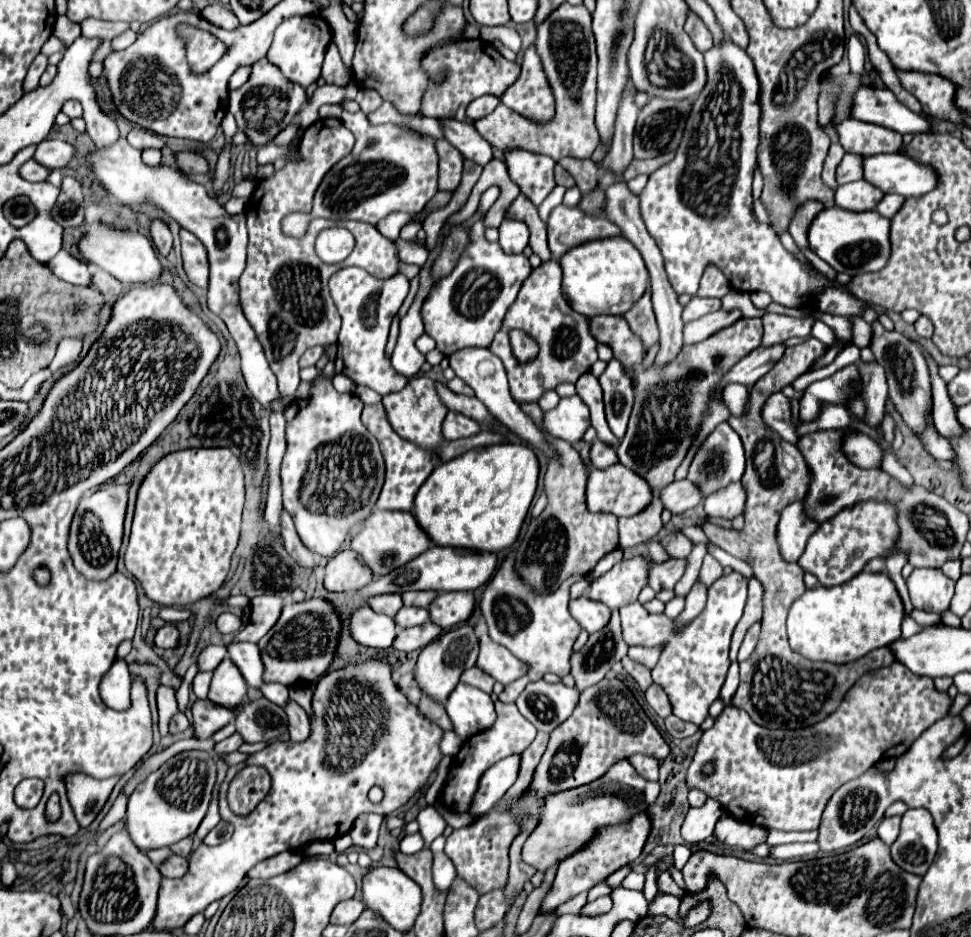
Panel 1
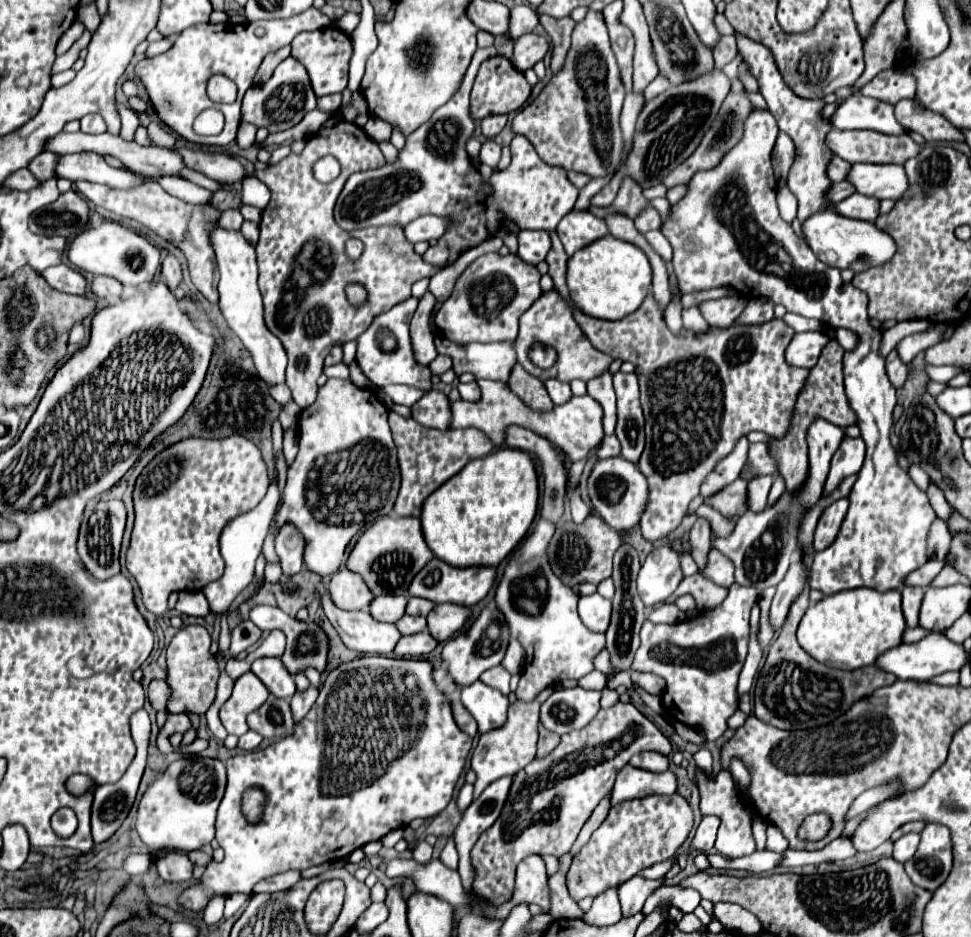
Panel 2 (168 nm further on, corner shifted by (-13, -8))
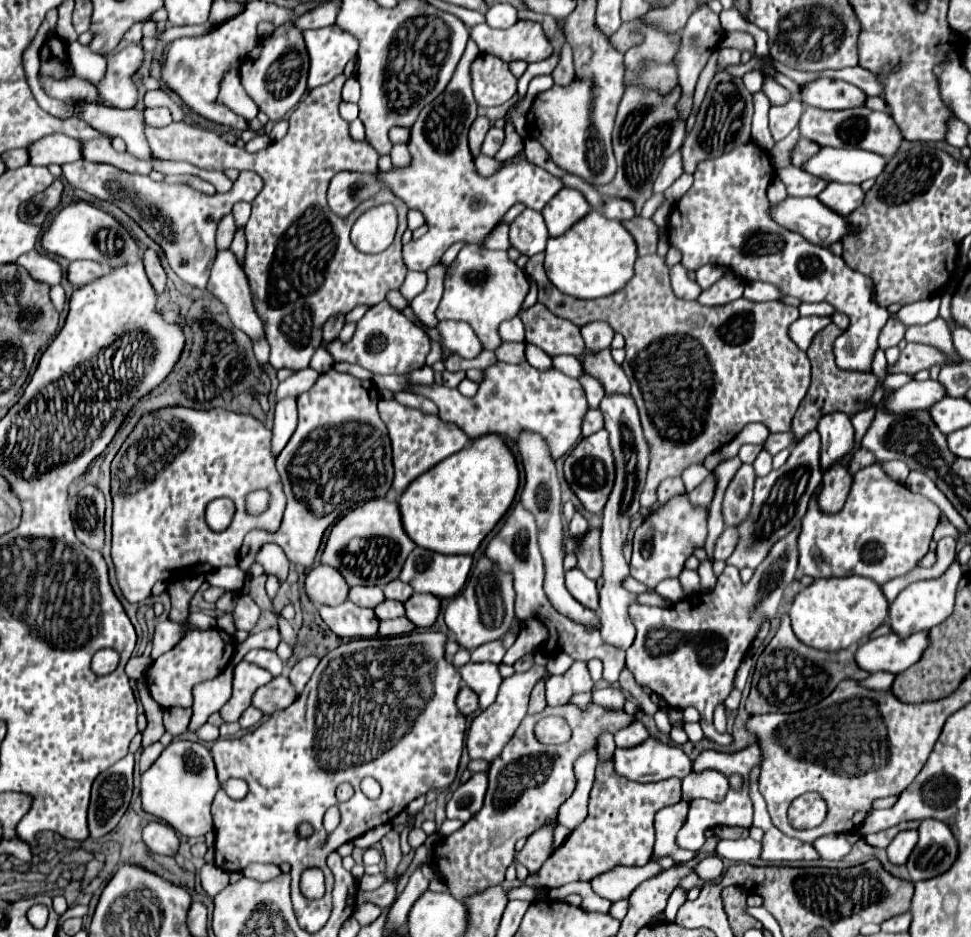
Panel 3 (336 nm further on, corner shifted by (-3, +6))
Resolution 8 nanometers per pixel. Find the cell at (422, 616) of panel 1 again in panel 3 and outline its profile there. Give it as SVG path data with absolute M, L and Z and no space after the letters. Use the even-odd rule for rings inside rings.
M383 601L383 603L379 603L375 609L375 615L377 615L377 619L395 619L395 617L403 617L405 615L405 607L403 607L403 603L399 603L399 601Z

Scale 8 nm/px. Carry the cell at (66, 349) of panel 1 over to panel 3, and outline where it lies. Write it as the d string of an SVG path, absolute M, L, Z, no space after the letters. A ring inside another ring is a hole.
M55 285L55 287L51 287L51 301L53 301L53 305L57 307L57 311L63 311L65 309L65 305L67 305L67 299L65 299L65 291L63 291L63 287L61 285Z

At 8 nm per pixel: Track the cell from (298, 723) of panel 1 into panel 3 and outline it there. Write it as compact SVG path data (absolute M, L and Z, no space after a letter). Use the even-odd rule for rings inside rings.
M309 655L309 657L299 659L299 661L293 665L293 669L291 669L291 673L289 673L289 679L291 679L291 683L295 685L295 689L297 689L299 693L301 693L303 687L307 685L307 681L309 681L309 677L313 675L317 663L319 663L319 657Z

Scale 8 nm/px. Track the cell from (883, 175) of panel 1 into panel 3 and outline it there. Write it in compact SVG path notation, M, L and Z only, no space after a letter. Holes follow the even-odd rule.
M823 147L819 149L819 153L815 153L815 157L811 157L811 161L807 161L807 165L803 165L803 169L819 179L827 179L829 183L863 183L867 179L877 179L879 173L883 171L883 167L887 165L885 157L879 157L875 153L867 153L863 149L831 149L831 147Z

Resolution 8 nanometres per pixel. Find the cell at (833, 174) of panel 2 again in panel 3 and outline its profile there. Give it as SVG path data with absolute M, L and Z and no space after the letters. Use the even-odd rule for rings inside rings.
M799 139L795 143L795 149L791 151L791 165L795 167L801 167L809 157L813 157L815 153L819 151L819 145L815 145L813 141L807 141L807 139Z

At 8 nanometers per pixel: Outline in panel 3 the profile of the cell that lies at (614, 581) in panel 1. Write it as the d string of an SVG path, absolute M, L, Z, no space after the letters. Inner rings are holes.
M687 493L675 495L667 503L655 507L635 531L631 575L649 589L655 589L663 579L679 577L685 561L693 555L693 551L705 547L707 515L709 509L701 505L691 505Z

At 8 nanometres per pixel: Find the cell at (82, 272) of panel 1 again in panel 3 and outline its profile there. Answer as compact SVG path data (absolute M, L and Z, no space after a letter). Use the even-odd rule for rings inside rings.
M37 251L23 253L15 263L25 267L35 281L41 281L41 283L47 283L47 285L57 285L63 277L63 271L61 271L59 263L53 261L47 255L37 253Z

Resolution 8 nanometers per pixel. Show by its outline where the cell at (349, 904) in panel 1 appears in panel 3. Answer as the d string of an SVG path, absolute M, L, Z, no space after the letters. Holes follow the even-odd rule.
M397 879L395 881L385 881L385 885L381 885L377 891L373 893L363 893L357 897L357 903L367 903L367 901L373 901L377 903L379 907L387 909L393 905L393 901L397 899Z

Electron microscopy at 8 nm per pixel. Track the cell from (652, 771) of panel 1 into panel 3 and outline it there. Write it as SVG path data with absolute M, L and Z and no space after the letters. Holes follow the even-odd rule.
M635 719L631 725L625 725L623 729L619 729L619 733L615 733L615 745L617 747L635 747L639 743L643 743L649 737L649 731L645 729L645 725Z

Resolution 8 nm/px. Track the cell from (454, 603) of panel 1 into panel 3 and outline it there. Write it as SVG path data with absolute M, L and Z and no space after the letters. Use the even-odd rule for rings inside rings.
M413 593L405 603L405 615L411 623L415 623L415 627L427 629L435 623L439 609L441 609L441 601L435 595L429 593Z

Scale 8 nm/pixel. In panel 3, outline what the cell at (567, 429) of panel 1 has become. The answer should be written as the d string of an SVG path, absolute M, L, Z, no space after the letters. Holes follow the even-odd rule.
M497 361L485 371L485 381L479 385L475 397L463 397L457 389L445 385L417 387L415 393L429 397L439 407L439 417L447 423L459 425L471 439L495 433L517 443L523 431L539 433L547 445L553 459L565 455L581 437L581 419L587 413L587 399L583 387L577 379L557 371L537 371L527 361L519 365L509 365Z

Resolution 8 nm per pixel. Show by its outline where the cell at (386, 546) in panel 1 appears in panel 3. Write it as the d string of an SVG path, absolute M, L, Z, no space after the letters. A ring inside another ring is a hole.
M385 497L369 499L361 507L349 511L339 519L327 537L321 563L337 569L349 587L355 585L377 585L385 587L389 581L397 579L407 555L415 549L415 543L407 537L401 525L399 505Z

